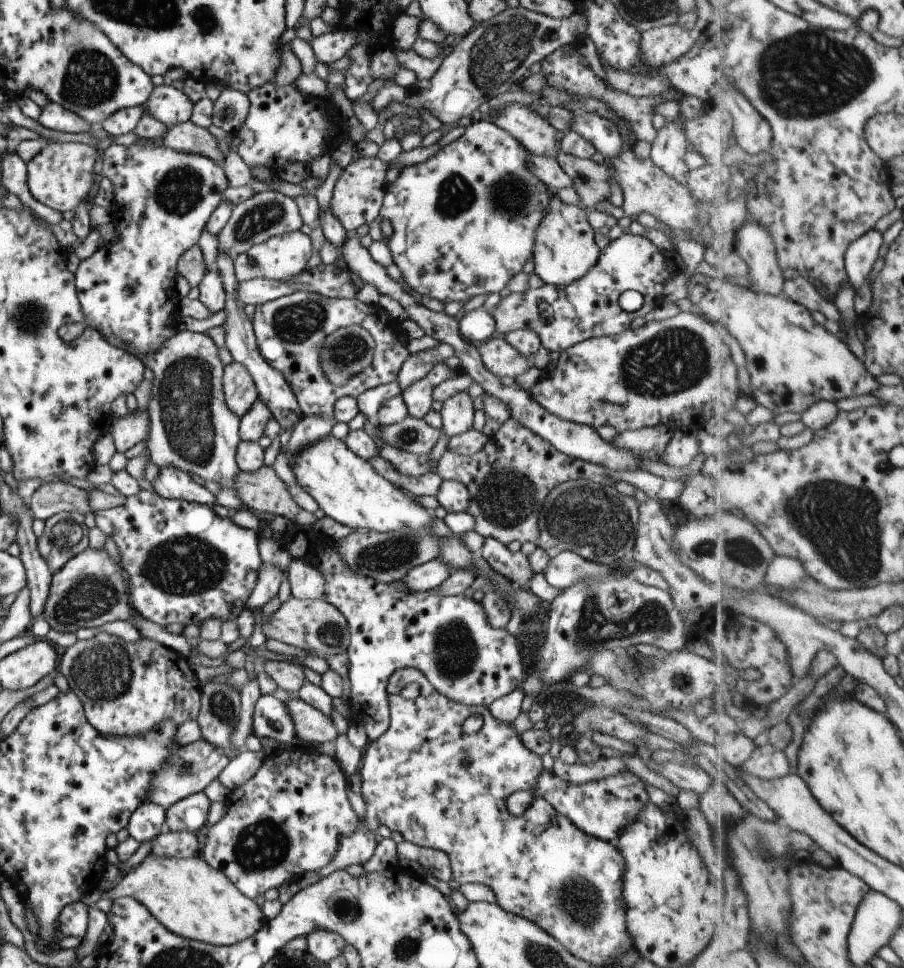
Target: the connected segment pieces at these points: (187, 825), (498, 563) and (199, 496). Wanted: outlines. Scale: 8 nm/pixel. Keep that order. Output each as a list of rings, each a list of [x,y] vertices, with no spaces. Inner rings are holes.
[[[201,791],[182,801],[177,801],[165,810],[165,824],[170,831],[196,833],[207,824],[211,801]]]
[[[494,538],[485,539],[480,552],[492,569],[514,582],[528,583],[534,574],[527,557],[522,552],[512,553],[506,545]]]
[[[176,468],[160,469],[159,478],[152,483],[155,493],[166,499],[196,502],[214,508],[216,497],[204,486],[196,484],[190,474]]]

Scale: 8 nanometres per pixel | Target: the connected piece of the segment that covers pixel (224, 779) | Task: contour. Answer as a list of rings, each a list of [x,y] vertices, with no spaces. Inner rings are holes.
[[[261,749],[259,752],[243,751],[230,760],[229,764],[222,770],[218,780],[230,792],[245,784],[264,764],[266,756]]]

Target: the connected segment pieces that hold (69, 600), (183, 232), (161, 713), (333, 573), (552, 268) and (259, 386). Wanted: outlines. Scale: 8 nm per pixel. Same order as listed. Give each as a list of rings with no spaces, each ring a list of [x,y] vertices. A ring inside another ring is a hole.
[[[104,549],[84,550],[51,577],[49,594],[41,616],[51,621],[52,628],[61,633],[77,633],[81,628],[113,621],[132,622],[120,567]]]
[[[147,143],[146,145],[131,145],[129,147],[111,145],[103,152],[101,160],[100,173],[112,184],[115,201],[126,212],[126,218],[122,218],[122,222],[116,222],[116,230],[120,232],[118,242],[113,244],[108,243],[94,252],[90,258],[81,260],[78,270],[74,274],[74,285],[86,327],[96,330],[104,339],[111,339],[112,341],[117,341],[125,345],[128,353],[131,353],[134,357],[139,357],[139,359],[144,359],[161,350],[164,344],[174,336],[172,335],[172,328],[177,323],[178,306],[181,300],[181,297],[175,289],[175,279],[179,275],[177,270],[178,260],[188,248],[198,245],[199,238],[208,220],[212,217],[214,210],[223,202],[223,197],[225,196],[223,193],[229,188],[229,183],[223,168],[214,160],[196,155],[195,153],[176,151],[175,149],[170,149],[163,145],[153,145],[152,143]]]
[[[107,633],[98,634],[91,640],[78,640],[72,647],[66,648],[60,660],[60,673],[66,678],[70,691],[83,705],[89,724],[100,735],[138,737],[157,730],[166,720],[178,726],[197,721],[202,685],[187,658],[144,636],[136,643],[125,642]]]
[[[316,534],[312,536],[308,560],[327,580],[325,601],[336,606],[346,618],[351,637],[350,647],[347,649],[351,663],[349,675],[352,688],[349,706],[353,719],[365,729],[369,741],[380,739],[389,728],[391,717],[387,687],[390,676],[396,670],[409,667],[420,670],[437,692],[449,700],[472,707],[488,708],[492,702],[507,696],[524,682],[526,672],[515,636],[510,635],[505,628],[491,628],[480,602],[476,603],[463,594],[444,597],[437,592],[437,588],[412,593],[406,591],[398,581],[383,584],[372,578],[357,576],[340,559],[336,543]]]
[[[552,192],[553,200],[548,206],[548,211],[544,219],[540,222],[540,227],[536,230],[533,247],[533,257],[535,256],[534,273],[546,285],[556,287],[566,287],[575,281],[581,280],[597,264],[600,249],[595,242],[595,232],[586,219],[586,210],[580,205],[566,205],[560,201],[556,192]]]
[[[219,252],[216,266],[218,266],[224,282],[225,292],[227,293],[227,302],[224,308],[227,318],[222,325],[226,330],[226,349],[230,351],[234,362],[242,364],[244,369],[252,376],[256,391],[258,392],[257,396],[267,405],[267,408],[273,414],[273,418],[279,423],[280,428],[283,430],[292,429],[304,415],[284,376],[278,370],[269,366],[268,362],[260,355],[252,322],[248,320],[244,313],[244,305],[235,298],[235,291],[239,282],[235,276],[233,260]]]

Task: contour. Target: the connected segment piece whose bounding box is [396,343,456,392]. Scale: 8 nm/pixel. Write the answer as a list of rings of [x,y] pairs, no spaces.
[[[440,343],[436,348],[410,354],[397,375],[396,382],[400,391],[404,392],[411,385],[423,380],[437,363],[441,364],[453,356],[456,356],[455,349],[447,343]]]

